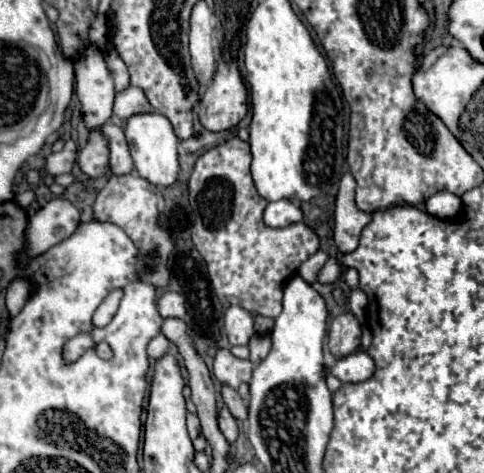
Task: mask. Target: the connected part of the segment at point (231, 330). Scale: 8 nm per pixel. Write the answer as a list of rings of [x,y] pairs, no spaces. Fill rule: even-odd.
[[[229,307],[223,315],[225,333],[231,345],[247,345],[253,337],[253,317],[241,307]]]

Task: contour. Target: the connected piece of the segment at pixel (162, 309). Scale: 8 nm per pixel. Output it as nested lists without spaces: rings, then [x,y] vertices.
[[[165,291],[159,301],[159,313],[161,317],[183,317],[185,315],[185,297],[175,291]]]

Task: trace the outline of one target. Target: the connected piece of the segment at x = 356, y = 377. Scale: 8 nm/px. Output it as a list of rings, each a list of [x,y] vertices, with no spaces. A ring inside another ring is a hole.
[[[355,351],[347,357],[341,357],[329,369],[329,373],[333,373],[341,383],[361,383],[369,379],[373,371],[375,371],[375,363],[365,351]]]

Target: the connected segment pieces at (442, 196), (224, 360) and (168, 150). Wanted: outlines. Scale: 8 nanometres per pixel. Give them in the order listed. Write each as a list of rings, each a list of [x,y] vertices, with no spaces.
[[[437,191],[425,201],[425,211],[439,219],[455,219],[461,215],[461,199],[449,191]]]
[[[223,347],[217,349],[213,361],[213,373],[221,383],[237,389],[241,383],[249,383],[251,371],[253,371],[251,361],[237,359],[229,349]]]
[[[151,111],[151,113],[139,113],[139,115],[129,117],[127,125],[125,125],[125,137],[129,143],[129,151],[131,151],[135,169],[139,171],[139,175],[143,179],[147,179],[159,187],[169,187],[177,181],[177,173],[179,173],[177,143],[179,143],[179,139],[173,133],[173,127],[165,115]]]

